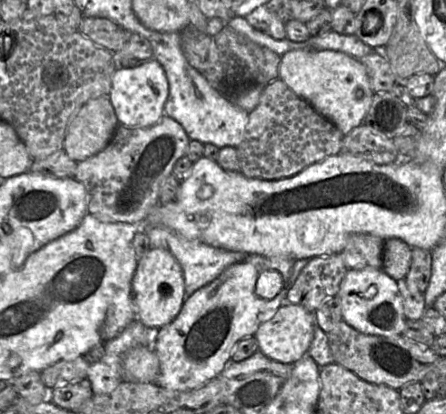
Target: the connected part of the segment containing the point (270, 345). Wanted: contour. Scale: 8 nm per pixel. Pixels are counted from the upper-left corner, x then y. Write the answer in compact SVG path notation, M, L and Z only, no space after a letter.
M285 302L271 318L259 325L255 333L258 350L274 361L294 364L307 354L313 340L315 325L314 313L301 305Z

